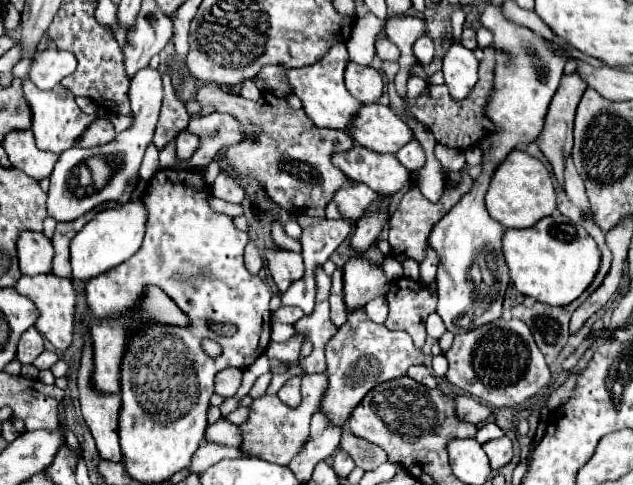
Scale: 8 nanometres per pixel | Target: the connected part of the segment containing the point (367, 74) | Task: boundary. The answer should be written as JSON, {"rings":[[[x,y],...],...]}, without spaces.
{"rings":[[[354,61],[348,63],[344,71],[346,87],[348,91],[360,101],[360,103],[376,103],[376,99],[382,95],[382,75],[374,67],[358,65]]]}

